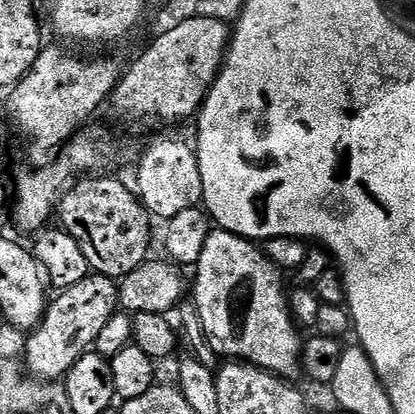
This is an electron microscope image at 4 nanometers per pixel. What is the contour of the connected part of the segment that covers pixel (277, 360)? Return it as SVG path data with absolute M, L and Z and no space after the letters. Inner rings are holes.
M219 227L211 230L201 257L194 266L194 272L196 272L195 316L202 325L209 347L221 358L231 358L233 362L255 365L268 373L288 379L292 377L291 373L295 369L299 370L302 365L301 330L292 319L290 297L286 289L284 293L283 276L285 274L264 251L260 251L256 257L256 249L258 249L257 242L247 237L239 237L237 233L230 233Z

